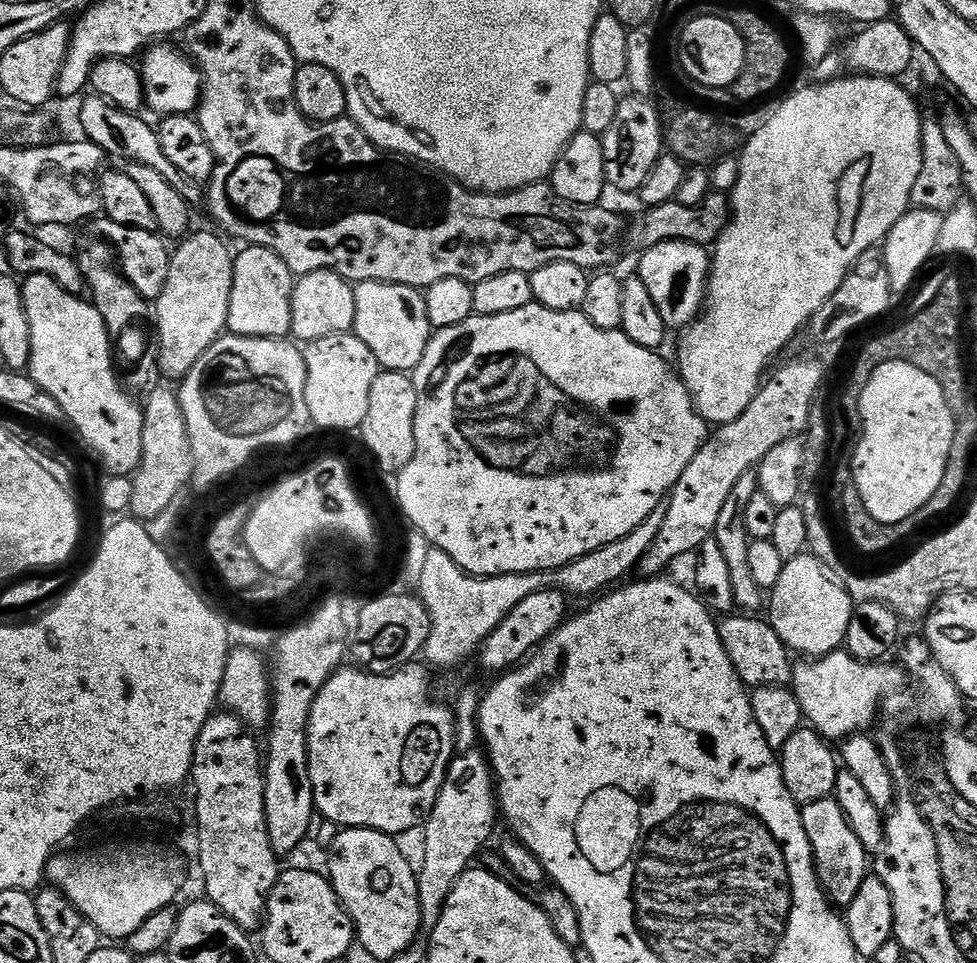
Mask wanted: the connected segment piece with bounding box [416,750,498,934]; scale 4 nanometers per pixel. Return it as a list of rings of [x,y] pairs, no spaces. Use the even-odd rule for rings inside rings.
[[[483,751],[453,755],[438,798],[423,821],[426,830],[426,858],[416,877],[420,899],[420,926],[432,933],[446,906],[446,898],[462,873],[473,867],[476,851],[487,842],[498,820],[498,797],[492,766]]]

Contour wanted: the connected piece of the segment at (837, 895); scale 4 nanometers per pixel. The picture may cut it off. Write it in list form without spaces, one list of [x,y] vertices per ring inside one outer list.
[[[834,798],[805,804],[801,807],[800,813],[802,826],[806,826],[806,838],[810,838],[812,861],[816,864],[816,877],[820,879],[820,887],[824,889],[825,896],[833,905],[847,906],[850,902],[854,902],[854,898],[858,895],[858,886],[862,886],[862,882],[870,874],[869,852],[862,846],[862,842],[858,842],[858,834],[850,830],[850,822],[846,814],[842,814],[842,806],[838,806]]]

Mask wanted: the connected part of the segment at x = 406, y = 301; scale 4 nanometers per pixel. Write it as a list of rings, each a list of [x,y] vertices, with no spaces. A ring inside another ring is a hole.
[[[361,280],[355,285],[356,313],[354,335],[362,338],[366,346],[370,346],[374,358],[378,358],[381,369],[389,372],[415,372],[422,362],[422,354],[426,354],[426,346],[432,341],[433,327],[426,310],[426,295],[419,288],[411,288],[405,284],[391,284],[390,282],[374,282]]]

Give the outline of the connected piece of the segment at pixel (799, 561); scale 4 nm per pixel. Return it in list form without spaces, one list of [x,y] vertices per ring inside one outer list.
[[[805,554],[787,561],[778,582],[770,589],[770,607],[766,619],[789,650],[801,652],[804,658],[829,656],[837,651],[843,645],[850,626],[854,601],[843,583],[836,581],[835,584],[827,571],[829,569],[823,560]]]

